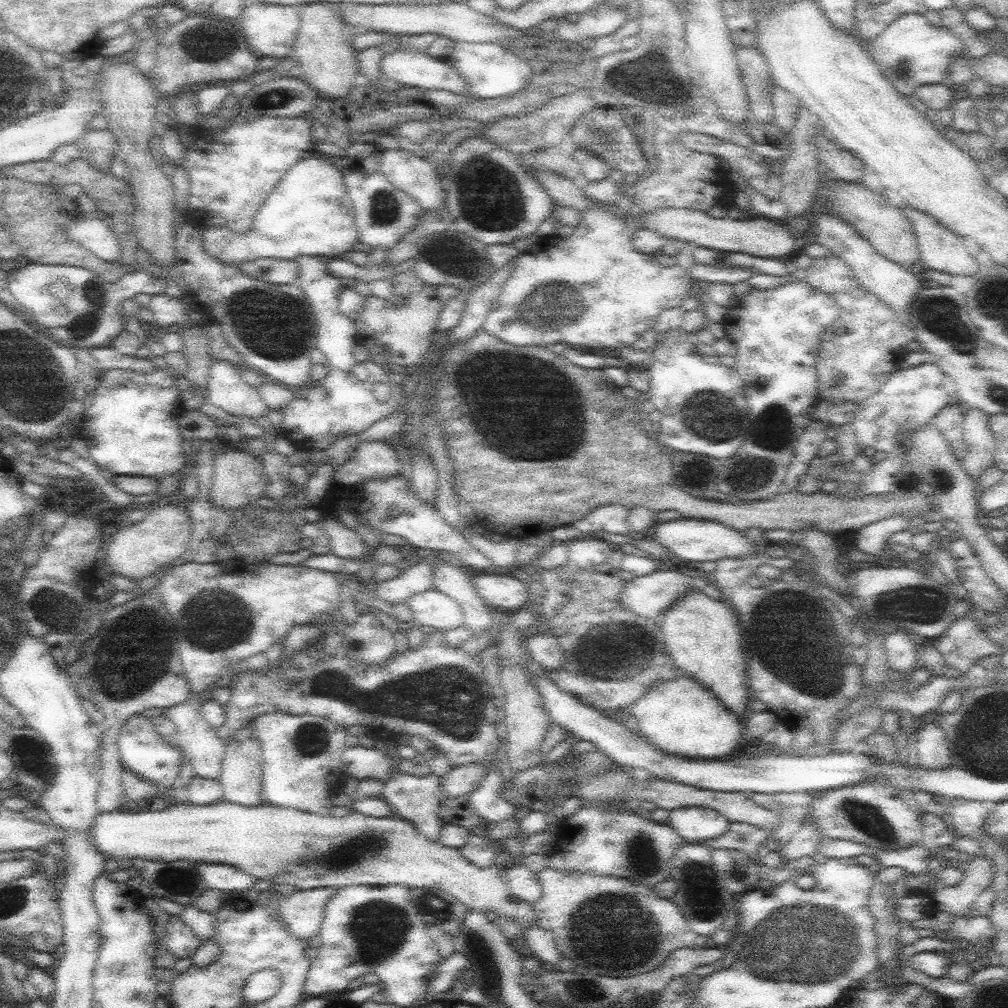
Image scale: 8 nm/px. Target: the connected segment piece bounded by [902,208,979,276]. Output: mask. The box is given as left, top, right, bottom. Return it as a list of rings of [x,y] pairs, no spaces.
[[[904,208],[902,210],[904,210],[904,214],[909,216],[916,231],[921,256],[920,266],[930,266],[930,268],[940,272],[962,274],[962,276],[974,276],[976,272],[979,272],[979,263],[966,252],[964,242],[958,238],[957,234],[946,228],[939,220],[924,212],[912,208]]]

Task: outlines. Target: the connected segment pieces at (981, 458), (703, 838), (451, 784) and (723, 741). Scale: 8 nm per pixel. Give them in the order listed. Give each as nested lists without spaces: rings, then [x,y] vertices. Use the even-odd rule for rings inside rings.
[[[971,408],[965,415],[964,440],[968,452],[962,458],[962,466],[976,482],[986,468],[994,465],[996,456],[996,441],[989,424],[986,412]]]
[[[682,807],[670,810],[669,822],[687,842],[702,843],[728,832],[731,822],[713,808]]]
[[[470,763],[453,769],[442,779],[442,789],[450,796],[471,794],[489,773],[484,763]]]
[[[680,670],[676,678],[652,684],[652,688],[632,703],[628,711],[638,720],[638,731],[650,742],[669,755],[688,759],[716,760],[730,754],[740,742],[745,723],[708,688]]]

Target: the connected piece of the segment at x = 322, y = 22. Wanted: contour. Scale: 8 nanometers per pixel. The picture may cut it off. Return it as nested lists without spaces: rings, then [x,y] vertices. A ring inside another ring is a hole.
[[[321,2],[301,4],[301,27],[290,56],[298,61],[298,72],[325,98],[345,97],[360,74],[359,54],[353,48],[353,26],[345,20],[336,4]]]

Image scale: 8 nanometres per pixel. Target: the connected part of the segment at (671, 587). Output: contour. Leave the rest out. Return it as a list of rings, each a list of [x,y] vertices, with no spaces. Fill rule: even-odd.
[[[656,569],[650,574],[634,577],[630,581],[625,581],[625,587],[622,591],[619,602],[626,610],[631,610],[638,616],[651,618],[656,622],[661,622],[665,612],[676,602],[680,597],[687,595],[690,591],[698,589],[694,586],[694,581],[689,573],[689,570],[659,570]]]

